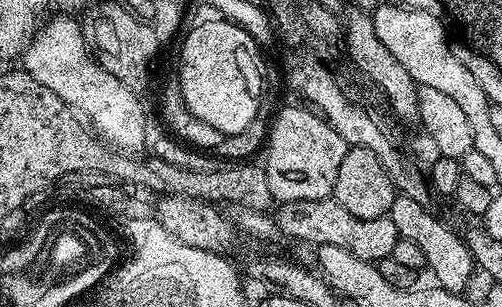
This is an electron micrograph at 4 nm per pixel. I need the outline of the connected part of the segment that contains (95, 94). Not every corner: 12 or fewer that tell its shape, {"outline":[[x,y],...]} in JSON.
{"outline":[[52,17],[25,72],[112,148],[140,154],[142,98],[97,62],[78,22]]}

